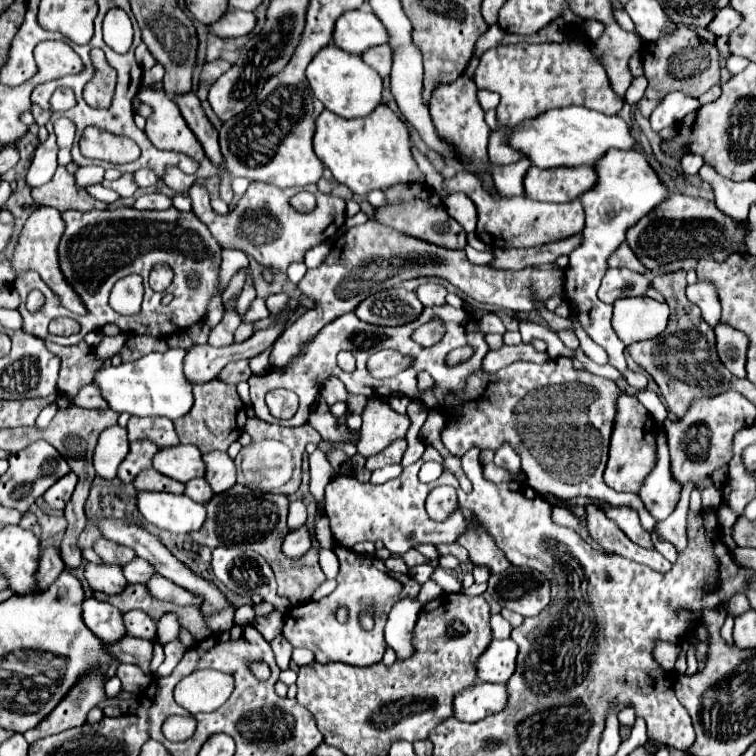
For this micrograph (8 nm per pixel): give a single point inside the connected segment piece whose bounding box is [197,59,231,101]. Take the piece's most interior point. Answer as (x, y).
(212, 71)

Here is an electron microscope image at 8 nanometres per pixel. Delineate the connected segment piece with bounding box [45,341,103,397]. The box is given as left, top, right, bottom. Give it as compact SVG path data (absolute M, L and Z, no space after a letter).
M51 341L45 343L51 353L61 357L61 373L59 373L59 383L57 391L59 395L77 395L77 391L93 381L93 375L103 367L103 359L97 359L97 353L93 347L89 347L85 341L71 345L71 347L61 347Z

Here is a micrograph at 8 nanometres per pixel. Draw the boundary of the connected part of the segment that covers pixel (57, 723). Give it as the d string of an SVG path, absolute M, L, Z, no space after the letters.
M93 671L85 679L81 679L79 685L75 685L69 691L69 695L57 705L57 709L47 719L43 719L37 727L25 731L27 743L33 745L37 739L83 725L89 709L93 709L99 701L105 699L103 685L105 685L105 679L101 671Z

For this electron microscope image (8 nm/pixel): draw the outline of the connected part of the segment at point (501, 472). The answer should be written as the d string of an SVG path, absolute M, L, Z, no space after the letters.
M487 463L487 465L483 465L483 475L485 475L485 479L489 479L489 481L493 481L493 483L502 483L514 480L511 472L505 473L505 469L497 467L495 463Z

